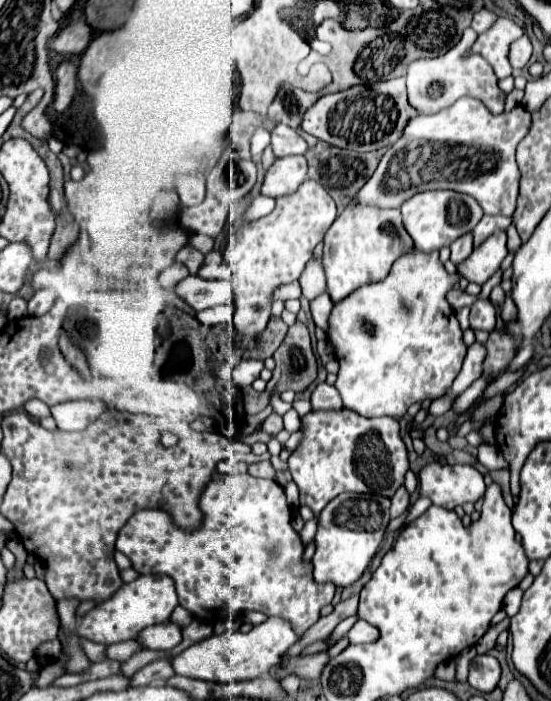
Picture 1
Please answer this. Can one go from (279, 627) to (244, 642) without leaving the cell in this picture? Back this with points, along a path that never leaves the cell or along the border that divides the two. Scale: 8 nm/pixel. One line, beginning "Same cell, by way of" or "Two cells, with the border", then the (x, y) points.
Same cell, by way of (261, 633)

